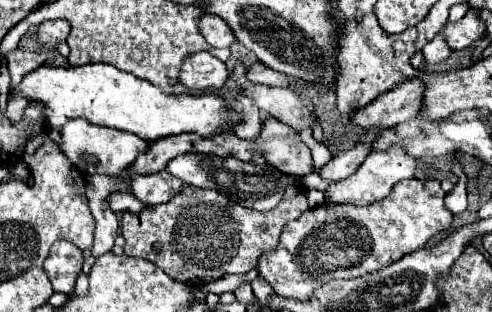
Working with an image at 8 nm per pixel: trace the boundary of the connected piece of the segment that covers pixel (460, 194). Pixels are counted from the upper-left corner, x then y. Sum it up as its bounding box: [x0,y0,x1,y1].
[446,159,468,215]

